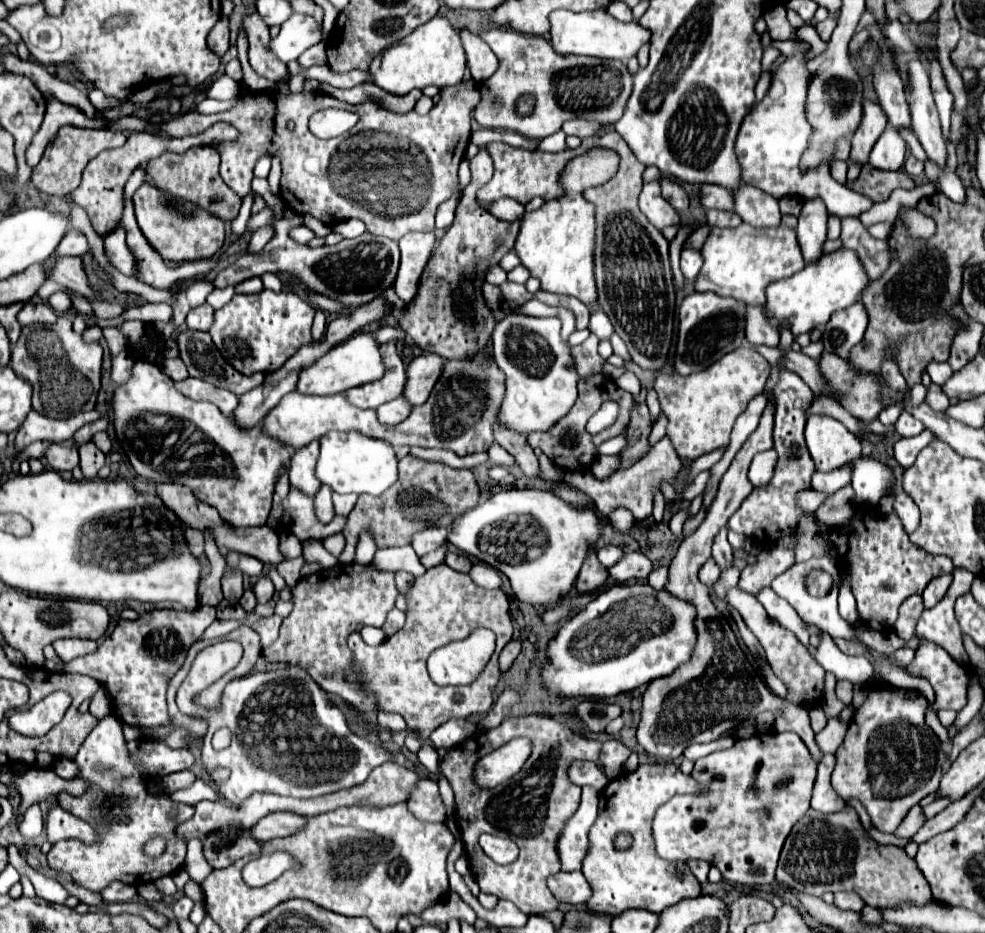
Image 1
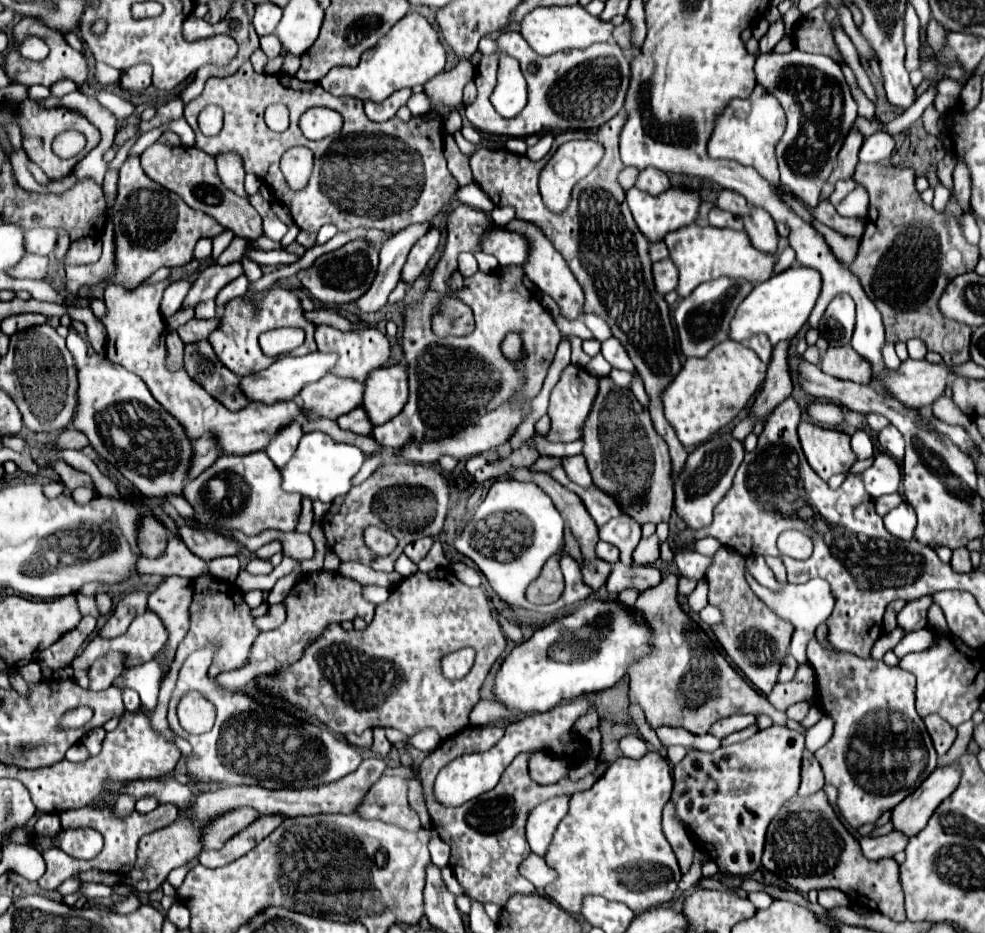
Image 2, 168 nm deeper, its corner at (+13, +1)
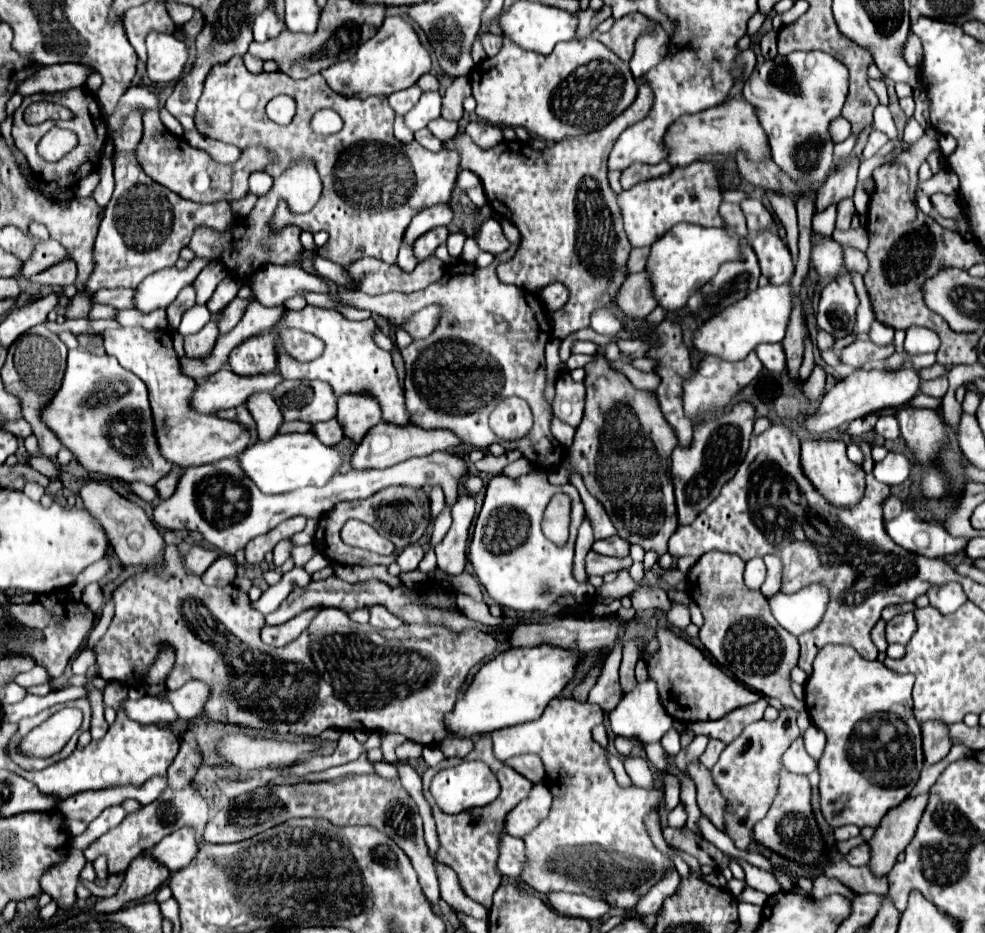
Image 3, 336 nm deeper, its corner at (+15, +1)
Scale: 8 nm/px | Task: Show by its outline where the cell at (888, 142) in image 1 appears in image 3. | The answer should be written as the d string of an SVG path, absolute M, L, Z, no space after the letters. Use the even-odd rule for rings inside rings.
M874 130L874 132L870 134L870 138L868 138L866 148L864 148L864 158L872 158L886 142L888 142L888 136L882 134L882 132L878 132L878 130Z

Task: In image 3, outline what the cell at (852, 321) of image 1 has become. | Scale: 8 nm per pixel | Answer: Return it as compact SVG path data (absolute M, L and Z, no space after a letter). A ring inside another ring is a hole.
M852 272L836 276L836 280L828 282L822 288L816 310L818 326L828 334L832 334L834 338L844 338L852 334L858 304L860 300L856 300L856 290L852 288Z

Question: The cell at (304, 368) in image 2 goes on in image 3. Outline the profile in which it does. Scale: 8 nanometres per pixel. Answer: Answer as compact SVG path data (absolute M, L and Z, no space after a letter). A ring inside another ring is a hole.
M222 368L208 376L202 384L196 384L192 392L192 408L200 414L216 414L218 410L236 408L248 400L254 392L272 392L282 382L278 372L260 376L238 376L228 368Z

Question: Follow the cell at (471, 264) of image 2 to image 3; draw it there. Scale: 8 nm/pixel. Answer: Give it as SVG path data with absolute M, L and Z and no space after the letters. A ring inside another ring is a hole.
M454 232L454 234L450 234L450 236L448 236L446 244L448 244L448 252L450 252L450 256L458 258L458 256L462 254L464 240L466 240L466 238L464 238L464 234L462 234L462 232Z

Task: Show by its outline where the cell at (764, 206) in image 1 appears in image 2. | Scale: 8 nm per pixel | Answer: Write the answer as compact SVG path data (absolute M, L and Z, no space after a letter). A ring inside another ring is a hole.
M752 206L752 212L742 216L744 230L750 236L750 242L764 252L776 252L778 250L778 232L774 226L772 216L758 206Z

